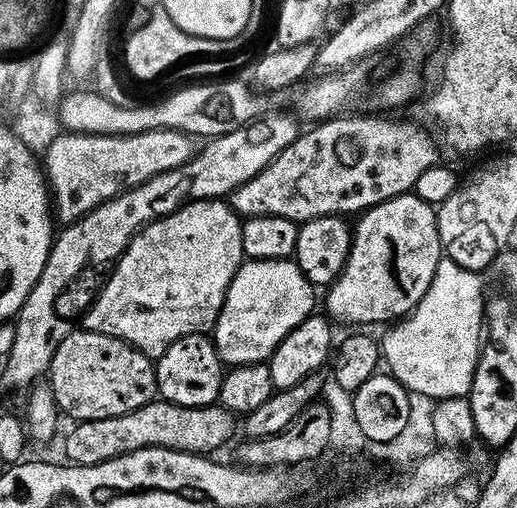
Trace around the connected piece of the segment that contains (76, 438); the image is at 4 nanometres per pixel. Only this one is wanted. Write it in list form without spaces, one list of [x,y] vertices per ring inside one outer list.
[[[153,400],[134,412],[126,412],[122,416],[110,416],[106,420],[90,420],[89,422],[76,422],[73,430],[69,432],[68,439],[64,442],[63,457],[69,463],[77,466],[93,466],[102,464],[111,458],[117,458],[123,454],[129,454],[142,448],[170,448],[181,450],[187,454],[211,455],[212,450],[224,446],[232,438],[232,433],[237,433],[238,418],[231,414],[225,406],[213,404],[211,406],[183,406],[163,400]]]

